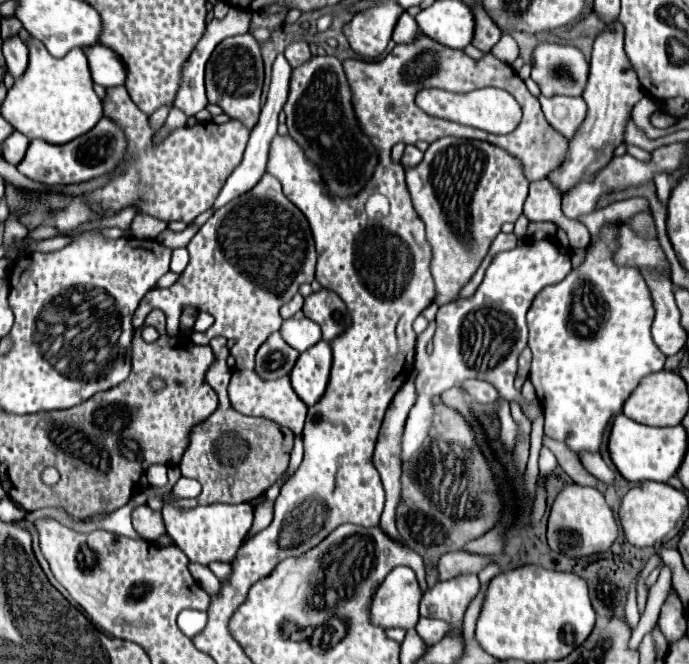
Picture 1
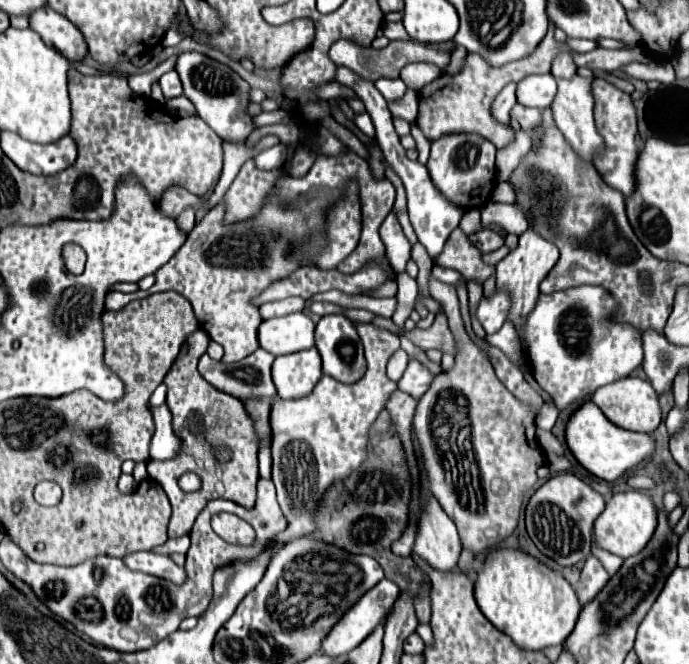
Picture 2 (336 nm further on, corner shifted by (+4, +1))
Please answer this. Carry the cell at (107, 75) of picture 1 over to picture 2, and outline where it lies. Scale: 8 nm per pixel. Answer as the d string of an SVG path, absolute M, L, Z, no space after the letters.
M42 7L30 17L30 29L34 29L48 47L54 47L68 61L80 61L88 53L88 45L82 33L52 7Z

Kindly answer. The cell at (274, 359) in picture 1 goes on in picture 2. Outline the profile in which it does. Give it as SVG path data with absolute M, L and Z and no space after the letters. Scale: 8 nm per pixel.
M256 349L242 361L228 365L222 361L214 361L208 357L208 353L204 353L200 357L198 371L208 383L232 397L276 397L276 387L270 377L274 359L276 357L268 351Z

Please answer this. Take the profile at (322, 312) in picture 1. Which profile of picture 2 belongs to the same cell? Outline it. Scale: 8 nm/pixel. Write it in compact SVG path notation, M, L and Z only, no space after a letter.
M326 315L320 319L320 323L316 325L316 349L320 351L322 357L324 375L330 375L340 383L356 383L366 371L362 341L352 321L344 315Z

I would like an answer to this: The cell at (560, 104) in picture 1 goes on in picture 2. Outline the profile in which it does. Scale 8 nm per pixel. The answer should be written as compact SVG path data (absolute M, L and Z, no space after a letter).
M562 51L556 61L552 61L552 71L550 71L554 77L564 77L564 79L570 79L574 73L576 73L576 65L572 63L572 57L568 55L568 51Z

